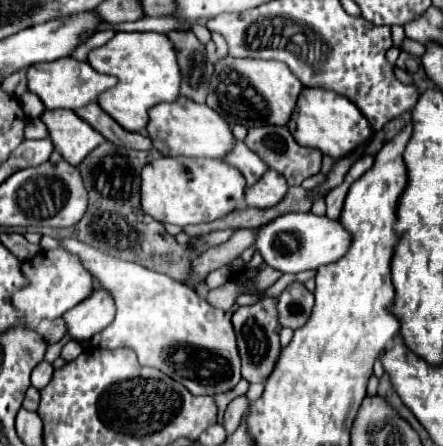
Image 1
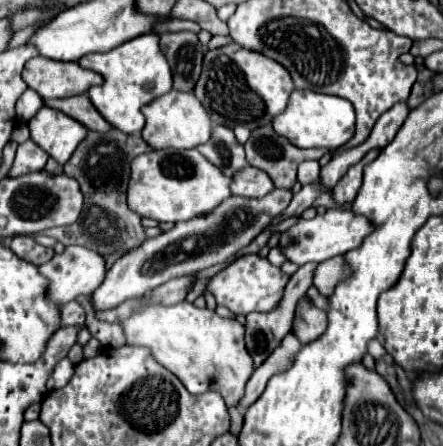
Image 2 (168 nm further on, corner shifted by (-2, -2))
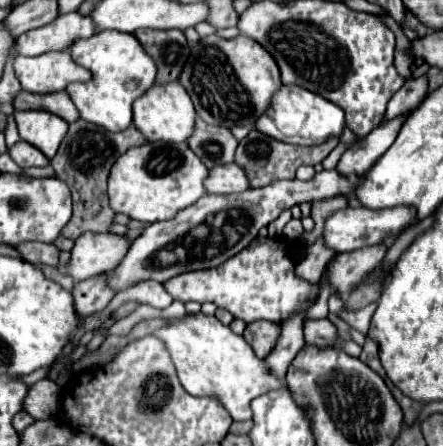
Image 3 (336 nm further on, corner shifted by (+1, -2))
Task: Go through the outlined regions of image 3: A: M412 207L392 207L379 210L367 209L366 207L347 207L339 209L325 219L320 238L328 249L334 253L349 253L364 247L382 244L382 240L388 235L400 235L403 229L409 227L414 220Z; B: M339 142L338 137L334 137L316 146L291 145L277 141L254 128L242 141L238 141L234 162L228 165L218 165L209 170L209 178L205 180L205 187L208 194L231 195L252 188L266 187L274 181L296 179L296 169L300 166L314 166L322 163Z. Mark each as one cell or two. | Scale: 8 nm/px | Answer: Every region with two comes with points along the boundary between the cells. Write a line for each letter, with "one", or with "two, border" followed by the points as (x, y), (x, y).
A: one
B: two, border (234, 161), (247, 176), (251, 188)

